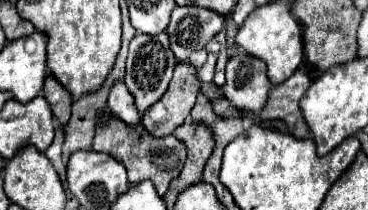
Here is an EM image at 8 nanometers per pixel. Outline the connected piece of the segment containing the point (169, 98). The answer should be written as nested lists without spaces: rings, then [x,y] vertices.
[[[177,61],[173,79],[165,97],[161,97],[159,107],[163,109],[163,117],[153,117],[149,111],[143,113],[141,123],[153,137],[171,135],[175,127],[179,127],[187,117],[191,107],[195,105],[201,81],[197,81],[197,69],[187,61]]]

